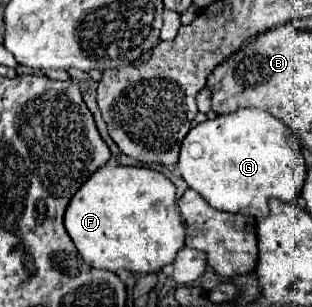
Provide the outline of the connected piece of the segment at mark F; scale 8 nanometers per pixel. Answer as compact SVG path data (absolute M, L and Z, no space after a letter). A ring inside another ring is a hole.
M101 166L71 198L65 210L65 228L85 262L89 262L93 268L111 272L117 272L119 268L139 274L159 272L165 264L175 260L175 252L185 242L185 228L181 226L181 218L177 214L175 186L169 178L151 168Z

